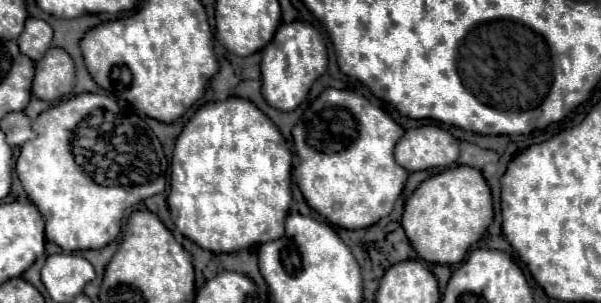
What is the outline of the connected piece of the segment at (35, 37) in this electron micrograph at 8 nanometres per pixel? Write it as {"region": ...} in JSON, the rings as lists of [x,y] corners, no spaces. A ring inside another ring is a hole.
{"region":[[[29,17],[17,43],[27,57],[31,57],[33,61],[39,61],[45,55],[45,51],[51,47],[51,39],[53,39],[51,25],[43,19]]]}

